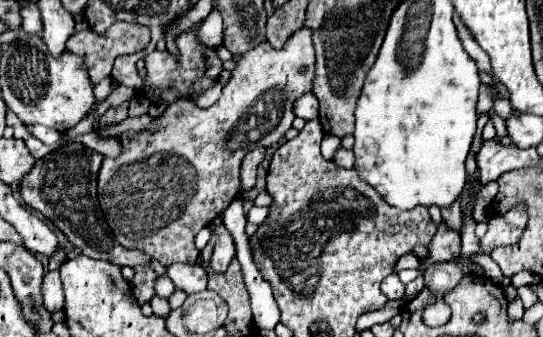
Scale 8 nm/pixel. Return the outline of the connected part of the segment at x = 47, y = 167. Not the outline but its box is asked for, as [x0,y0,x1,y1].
[21,143,157,303]

